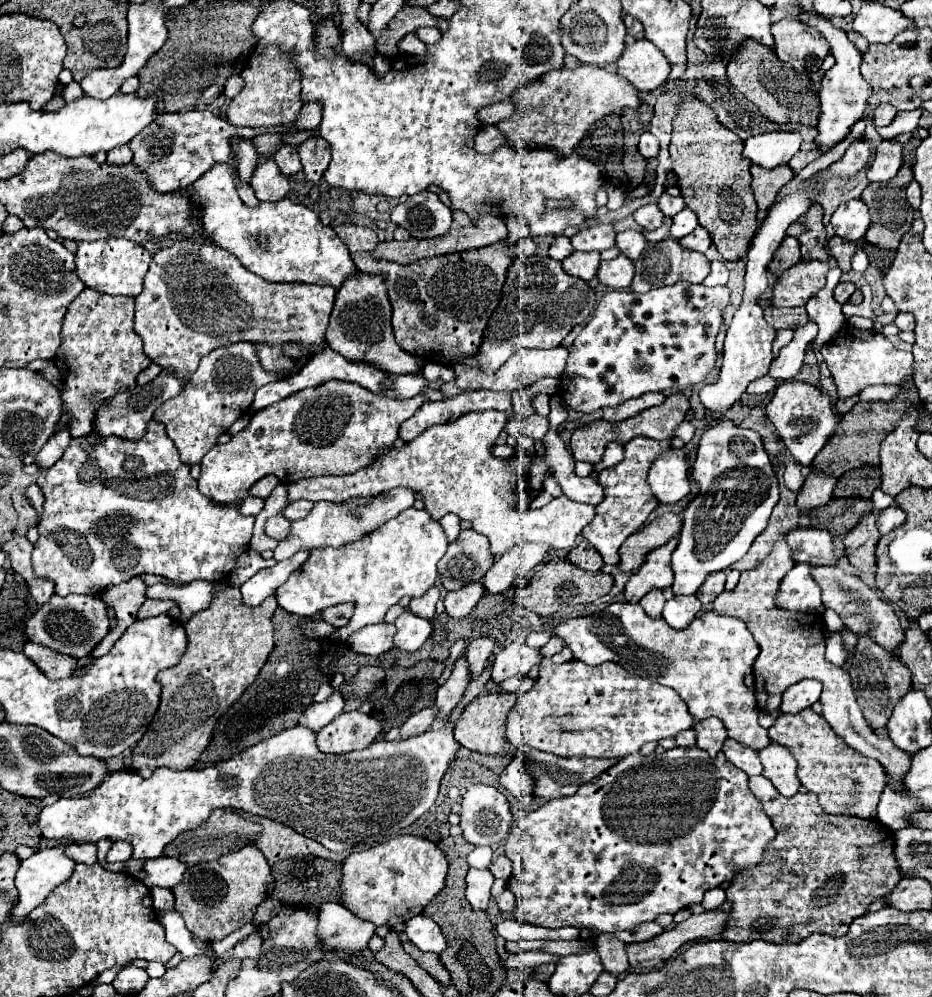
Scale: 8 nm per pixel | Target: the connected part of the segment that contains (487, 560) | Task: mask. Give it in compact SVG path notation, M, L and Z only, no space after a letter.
M461 530L459 538L449 544L445 556L439 560L439 578L447 590L459 590L469 582L481 580L485 572L491 568L493 556L489 552L489 540L475 530Z

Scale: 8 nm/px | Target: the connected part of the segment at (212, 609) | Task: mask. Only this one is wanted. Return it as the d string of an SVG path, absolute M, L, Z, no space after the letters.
M221 588L205 612L199 612L191 616L183 628L189 636L189 646L181 662L169 670L161 670L157 674L157 682L161 684L161 702L155 712L153 722L149 724L143 738L137 742L137 746L131 750L131 768L141 776L149 778L155 768L165 766L171 770L187 770L191 768L205 746L209 744L211 732L215 728L215 722L225 714L225 710L245 692L245 688L257 678L259 670L263 668L267 656L273 650L273 626L271 616L278 607L274 595L269 596L259 606L247 606L243 604L239 589Z

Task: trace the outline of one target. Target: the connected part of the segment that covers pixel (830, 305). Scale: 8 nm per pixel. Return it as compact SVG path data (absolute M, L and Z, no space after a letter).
M831 268L827 274L825 288L819 294L815 294L805 306L809 318L819 326L819 334L817 334L819 346L827 344L845 324L841 304L833 298L833 288L839 284L839 278L841 278L841 270Z

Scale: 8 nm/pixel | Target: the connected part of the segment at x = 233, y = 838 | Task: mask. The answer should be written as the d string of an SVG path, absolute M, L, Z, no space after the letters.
M217 810L217 812L211 812L209 820L205 824L201 824L201 828L195 828L193 832L183 832L171 844L167 844L163 854L173 856L173 858L177 858L189 866L193 866L195 862L211 862L211 860L217 860L219 856L227 854L227 852L239 850L239 848L255 842L259 832L261 832L259 824L249 822L231 810Z

